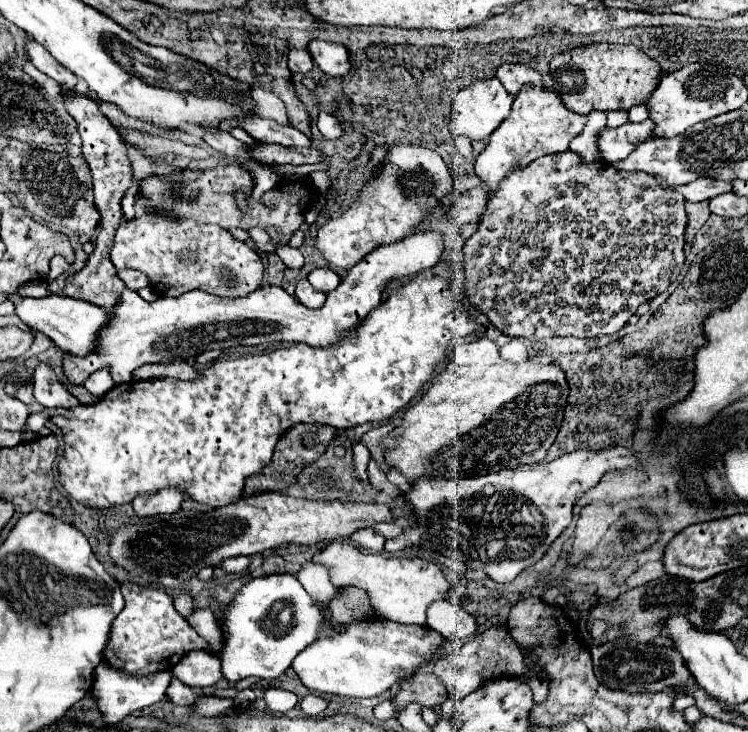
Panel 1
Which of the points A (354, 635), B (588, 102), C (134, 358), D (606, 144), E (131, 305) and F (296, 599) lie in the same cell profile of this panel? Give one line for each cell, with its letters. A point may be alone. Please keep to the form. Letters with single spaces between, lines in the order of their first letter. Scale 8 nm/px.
A
B
C E
D
F

